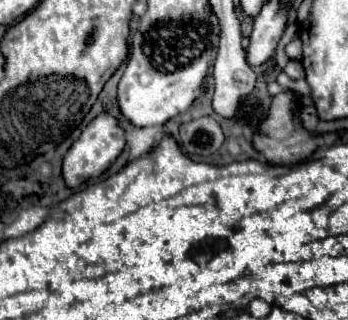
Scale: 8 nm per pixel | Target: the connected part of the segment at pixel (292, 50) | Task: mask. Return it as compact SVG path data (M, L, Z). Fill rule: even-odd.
M294 38L294 40L286 46L286 56L288 56L290 60L294 60L294 62L300 62L300 58L302 58L302 42L300 42L300 38Z

